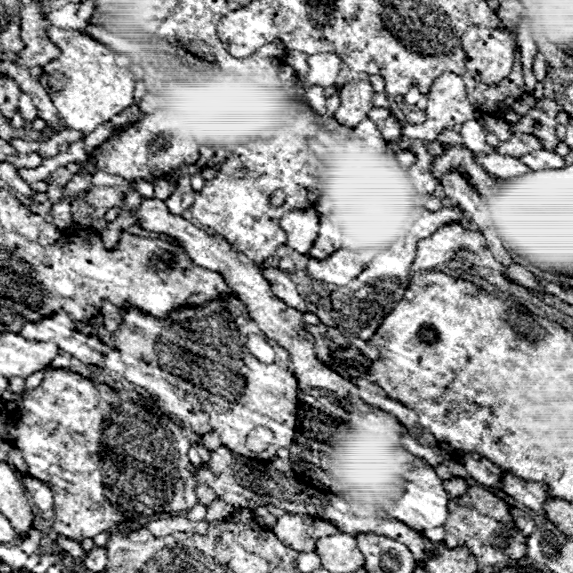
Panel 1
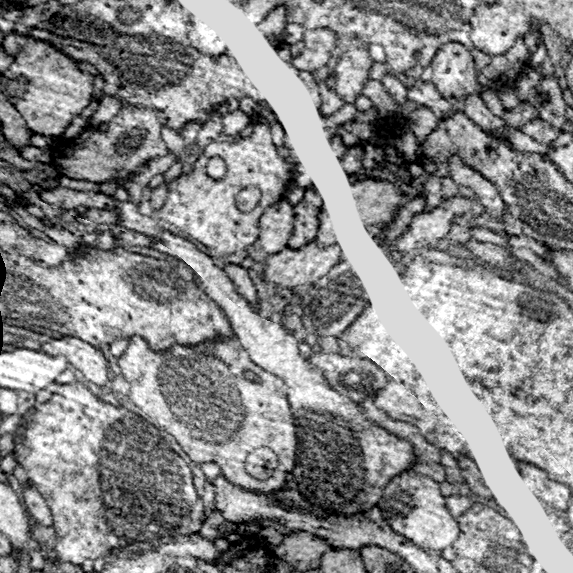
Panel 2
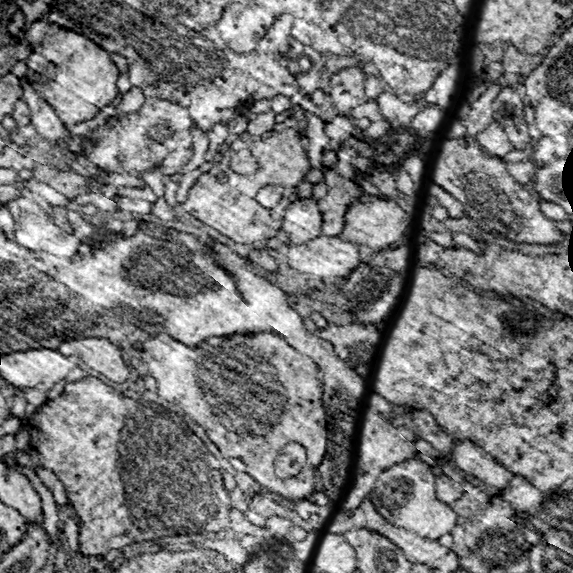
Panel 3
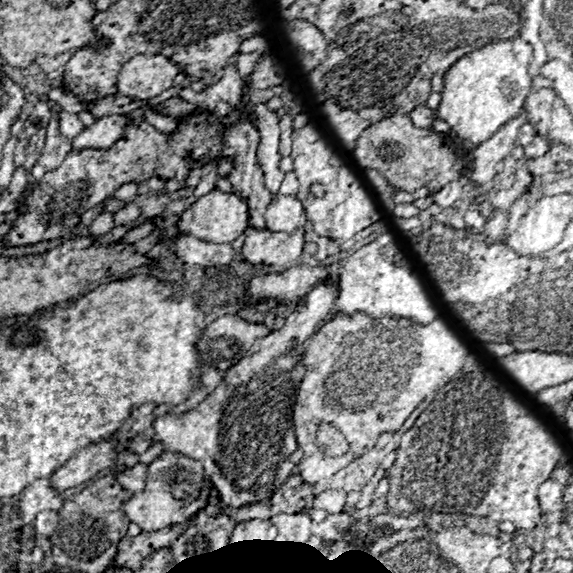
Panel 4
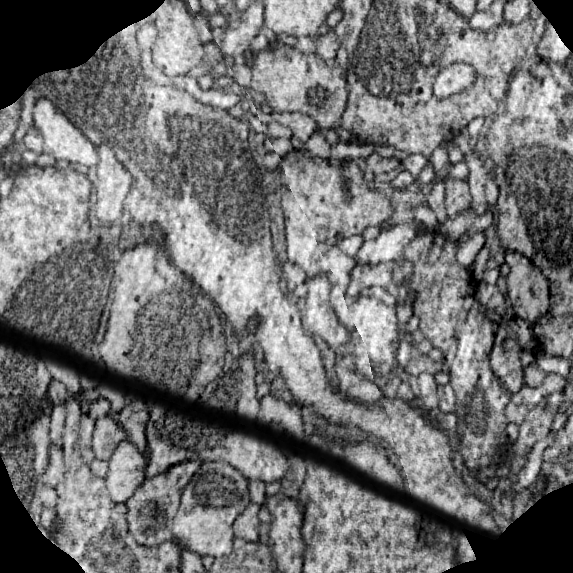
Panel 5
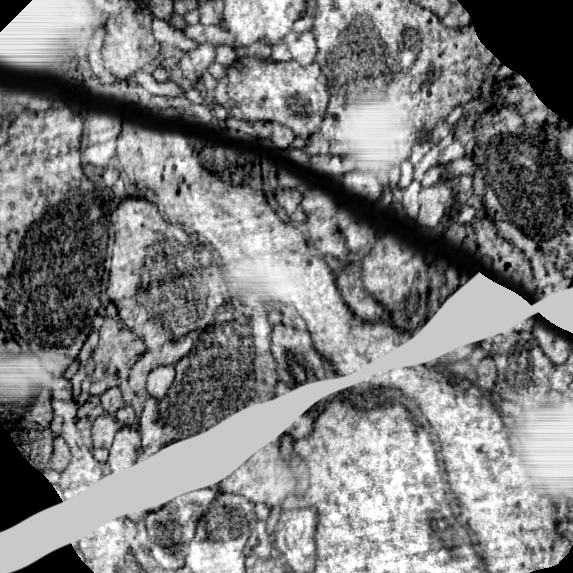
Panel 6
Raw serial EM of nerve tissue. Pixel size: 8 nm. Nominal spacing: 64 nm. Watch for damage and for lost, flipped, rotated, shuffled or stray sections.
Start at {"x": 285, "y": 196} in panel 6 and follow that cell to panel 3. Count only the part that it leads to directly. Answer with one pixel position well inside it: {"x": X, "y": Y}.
{"x": 259, "y": 256}

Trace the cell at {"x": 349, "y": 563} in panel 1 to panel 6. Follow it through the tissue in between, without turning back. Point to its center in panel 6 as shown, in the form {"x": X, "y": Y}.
{"x": 123, "y": 449}

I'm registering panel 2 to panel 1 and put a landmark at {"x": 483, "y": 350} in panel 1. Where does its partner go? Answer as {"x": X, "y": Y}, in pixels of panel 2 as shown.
{"x": 483, "y": 326}

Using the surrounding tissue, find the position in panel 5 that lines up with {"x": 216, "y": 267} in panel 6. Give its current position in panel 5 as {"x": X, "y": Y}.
{"x": 216, "y": 336}

